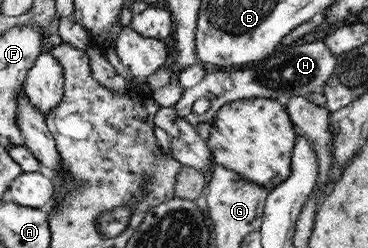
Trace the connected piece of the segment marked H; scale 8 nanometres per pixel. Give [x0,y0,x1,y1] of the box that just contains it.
[174,40,336,127]

